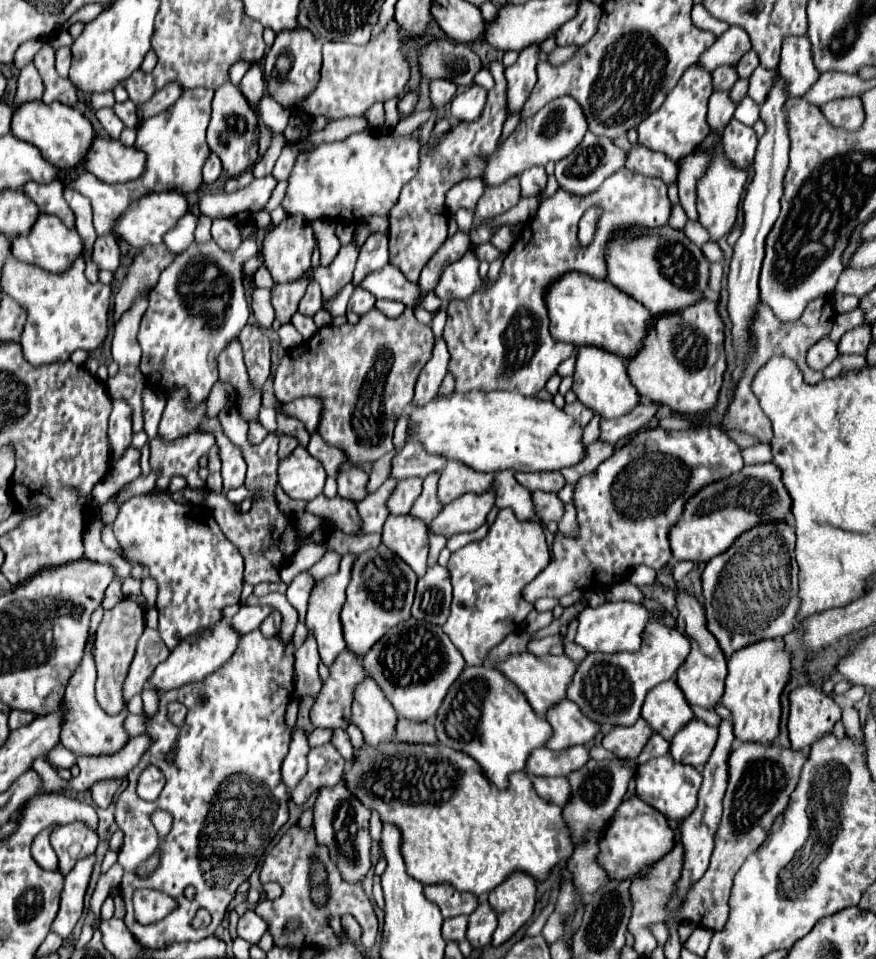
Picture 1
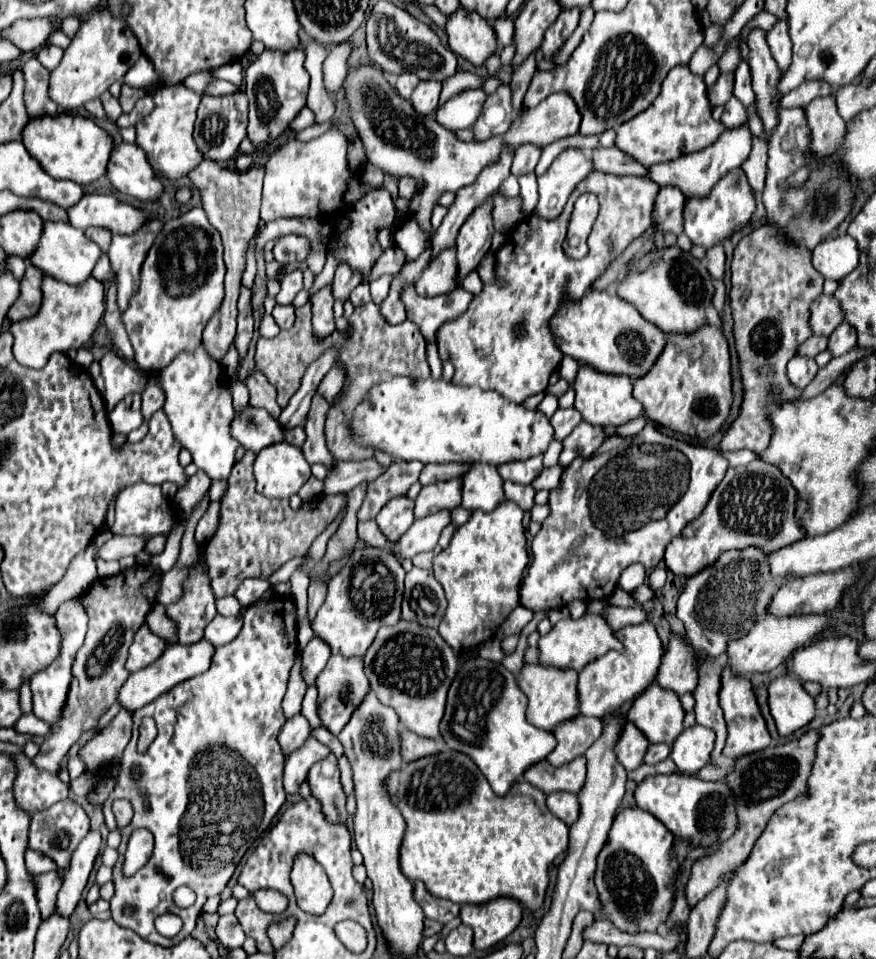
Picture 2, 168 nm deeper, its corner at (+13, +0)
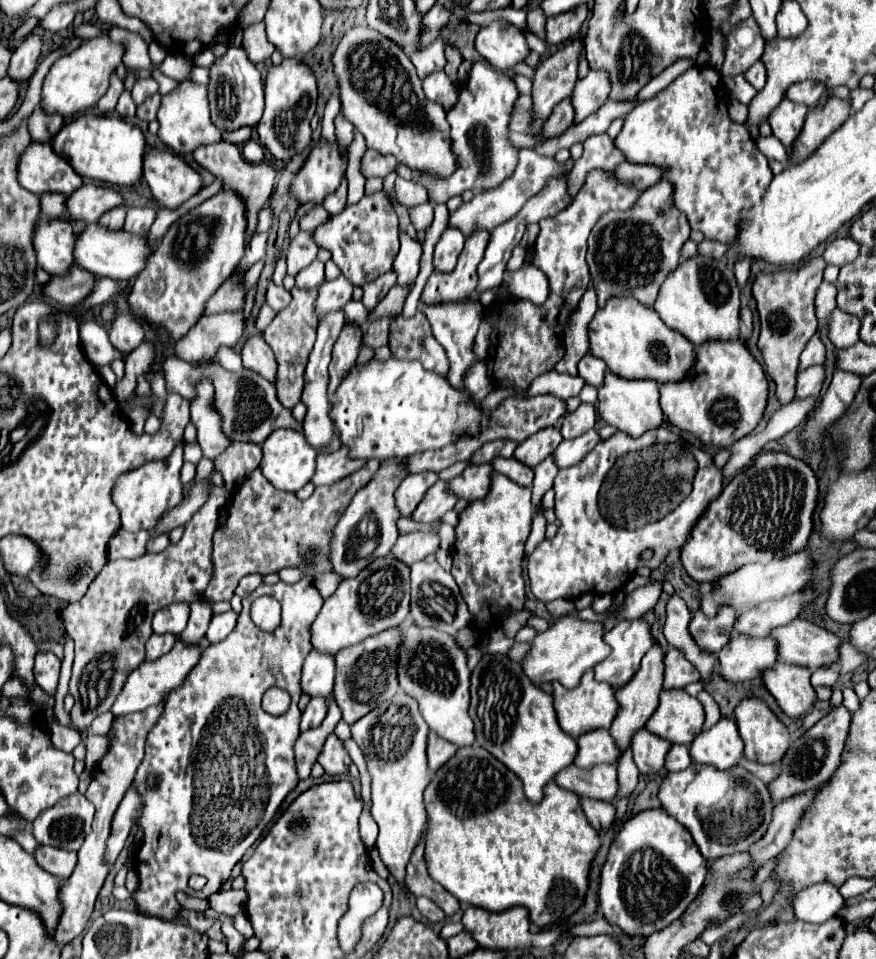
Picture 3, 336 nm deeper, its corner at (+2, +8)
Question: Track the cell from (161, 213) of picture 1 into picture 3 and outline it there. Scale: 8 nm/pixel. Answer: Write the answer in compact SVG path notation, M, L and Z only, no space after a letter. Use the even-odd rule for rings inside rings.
M84 184L72 196L68 196L68 214L72 214L74 220L98 222L104 212L118 206L126 206L126 202L116 190L108 186Z

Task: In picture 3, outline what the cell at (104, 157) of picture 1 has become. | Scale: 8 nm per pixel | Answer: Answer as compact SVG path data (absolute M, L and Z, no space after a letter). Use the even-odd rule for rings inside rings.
M150 148L144 154L144 182L164 208L182 206L202 186L202 178L180 156Z

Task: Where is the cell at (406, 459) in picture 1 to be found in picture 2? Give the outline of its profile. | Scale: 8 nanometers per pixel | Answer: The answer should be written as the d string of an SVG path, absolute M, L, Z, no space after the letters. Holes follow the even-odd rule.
M373 458L357 462L335 460L327 478L323 480L323 494L341 494L359 486L363 480L373 482L385 468L381 468Z

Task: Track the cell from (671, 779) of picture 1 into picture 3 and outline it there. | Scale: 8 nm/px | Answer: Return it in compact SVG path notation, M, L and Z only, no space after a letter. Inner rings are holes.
M694 762L682 772L670 772L662 780L658 798L662 808L682 826L688 828L700 854L710 862L728 854L746 852L748 846L752 846L754 842L760 840L760 836L764 836L772 820L772 804L768 788L764 786L762 780L758 780L740 766L730 770L718 770L714 766Z

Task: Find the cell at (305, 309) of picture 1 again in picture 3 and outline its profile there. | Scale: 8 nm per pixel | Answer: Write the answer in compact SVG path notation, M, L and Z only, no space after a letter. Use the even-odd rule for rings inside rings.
M298 232L298 236L290 242L290 248L286 254L288 274L294 278L302 268L312 264L316 254L318 254L318 248L316 244L312 244L312 232Z

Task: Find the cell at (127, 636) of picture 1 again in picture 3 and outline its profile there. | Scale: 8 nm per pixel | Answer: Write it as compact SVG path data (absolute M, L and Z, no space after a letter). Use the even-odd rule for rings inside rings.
M212 488L202 508L184 524L184 534L176 546L168 546L166 550L158 554L144 554L134 560L108 560L100 576L90 584L88 592L78 602L72 602L64 608L62 618L66 624L66 632L74 640L74 650L76 650L70 690L68 690L74 698L74 708L70 710L70 726L78 730L80 734L90 728L92 720L98 714L108 712L112 708L128 674L144 662L144 642L152 634L150 624L152 624L154 612L172 602L194 602L198 598L198 592L206 590L206 584L212 572L212 562L210 562L212 534L216 530L218 512L226 504L228 496L230 494L226 488Z

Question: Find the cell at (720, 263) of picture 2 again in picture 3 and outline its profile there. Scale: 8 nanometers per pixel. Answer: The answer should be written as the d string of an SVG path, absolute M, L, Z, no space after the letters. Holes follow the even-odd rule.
M746 258L736 260L736 264L734 264L734 274L736 274L736 280L738 280L740 286L746 284L746 280L748 280L748 276L750 276L750 260L746 260Z

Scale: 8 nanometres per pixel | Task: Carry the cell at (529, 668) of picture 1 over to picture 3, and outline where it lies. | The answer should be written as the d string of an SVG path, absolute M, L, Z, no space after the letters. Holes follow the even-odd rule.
M592 670L584 672L584 676L580 678L580 684L572 690L564 688L560 682L552 682L552 696L554 696L554 710L558 716L558 724L572 738L578 738L580 734L594 728L610 728L618 710L612 686L594 680Z

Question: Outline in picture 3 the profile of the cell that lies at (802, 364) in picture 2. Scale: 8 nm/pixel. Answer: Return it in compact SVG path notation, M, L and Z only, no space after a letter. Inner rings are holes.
M810 366L796 376L796 396L818 396L824 382L824 366Z

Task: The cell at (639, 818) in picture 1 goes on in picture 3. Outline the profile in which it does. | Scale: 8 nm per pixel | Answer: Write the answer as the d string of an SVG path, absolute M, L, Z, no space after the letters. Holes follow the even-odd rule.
M650 808L642 810L638 814L632 814L616 840L610 846L608 860L602 868L600 876L600 912L602 916L620 926L626 934L648 938L650 934L666 928L676 918L680 918L690 902L698 896L700 886L706 878L706 860L700 856L690 832L678 824L672 816L668 816L662 808Z

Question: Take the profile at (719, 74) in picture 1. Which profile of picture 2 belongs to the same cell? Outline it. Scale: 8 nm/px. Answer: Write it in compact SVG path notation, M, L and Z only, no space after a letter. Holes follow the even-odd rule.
M739 36L731 40L731 44L729 44L727 50L725 50L725 54L723 54L721 60L717 62L721 74L725 74L725 72L735 72L735 68L737 68L739 62L741 62L741 52L737 52L737 40L739 40Z

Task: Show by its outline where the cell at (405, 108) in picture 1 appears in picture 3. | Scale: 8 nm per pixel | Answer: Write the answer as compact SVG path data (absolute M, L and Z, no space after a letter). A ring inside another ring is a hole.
M436 40L430 46L426 46L424 50L418 50L410 56L412 64L418 70L420 80L424 80L430 72L434 70L442 70L446 60L444 60L444 40Z

